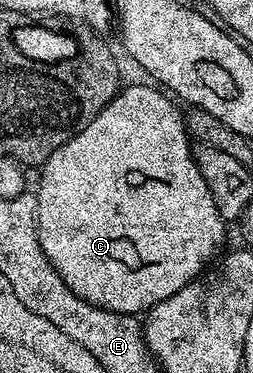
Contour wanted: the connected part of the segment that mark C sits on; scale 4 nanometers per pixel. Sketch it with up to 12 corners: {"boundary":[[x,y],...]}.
{"boundary":[[122,86],[35,188],[83,301],[144,316],[222,254],[182,108]]}

